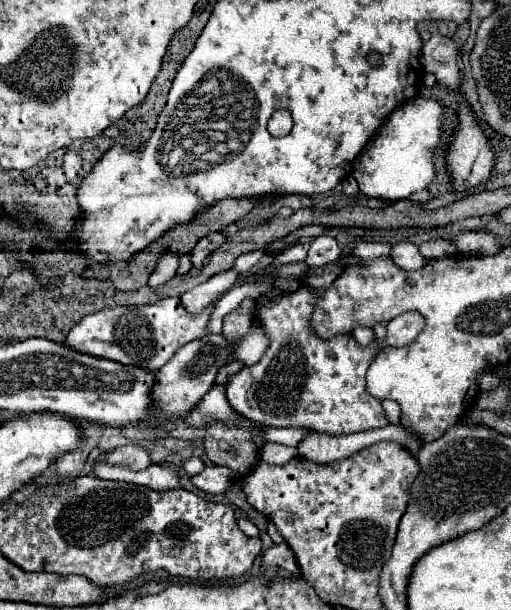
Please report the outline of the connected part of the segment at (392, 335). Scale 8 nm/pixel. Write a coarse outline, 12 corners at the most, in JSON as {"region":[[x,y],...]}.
{"region":[[405,312],[387,326],[389,346],[407,346],[425,318]]}

